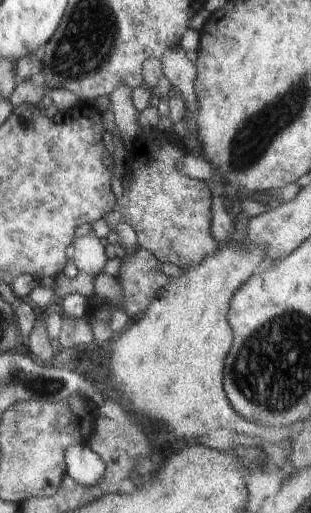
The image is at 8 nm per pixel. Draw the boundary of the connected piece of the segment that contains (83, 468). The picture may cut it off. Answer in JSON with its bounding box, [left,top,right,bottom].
[64,442,105,486]

